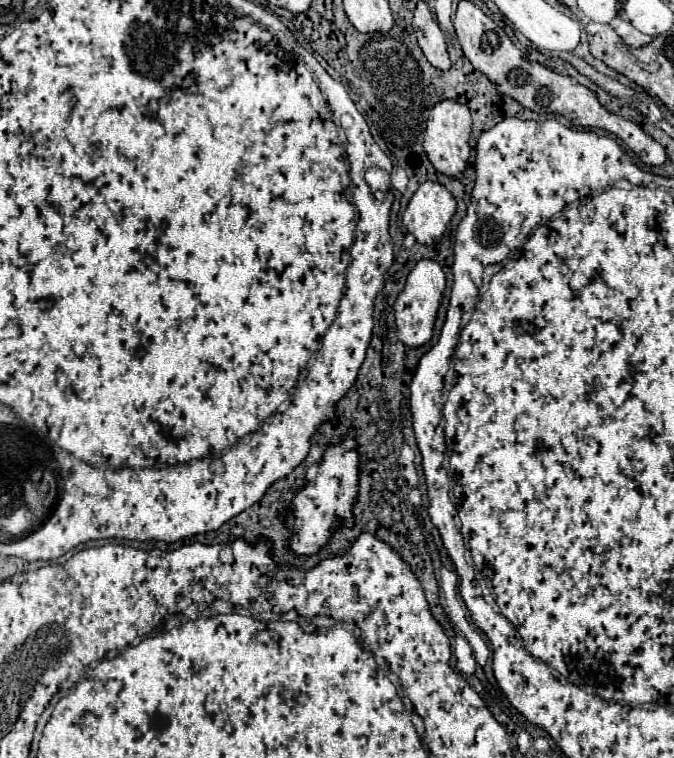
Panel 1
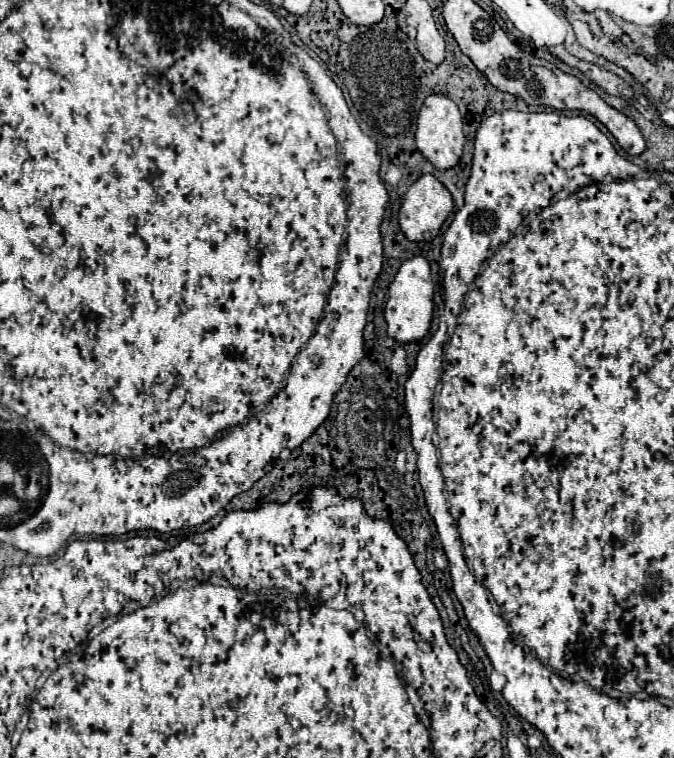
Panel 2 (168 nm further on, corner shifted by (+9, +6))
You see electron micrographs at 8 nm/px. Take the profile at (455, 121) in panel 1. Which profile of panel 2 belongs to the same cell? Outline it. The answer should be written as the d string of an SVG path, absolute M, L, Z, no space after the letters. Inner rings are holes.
M429 95L419 111L417 131L415 131L417 149L437 167L437 169L451 169L459 163L465 135L463 135L463 115L459 107L445 95Z

